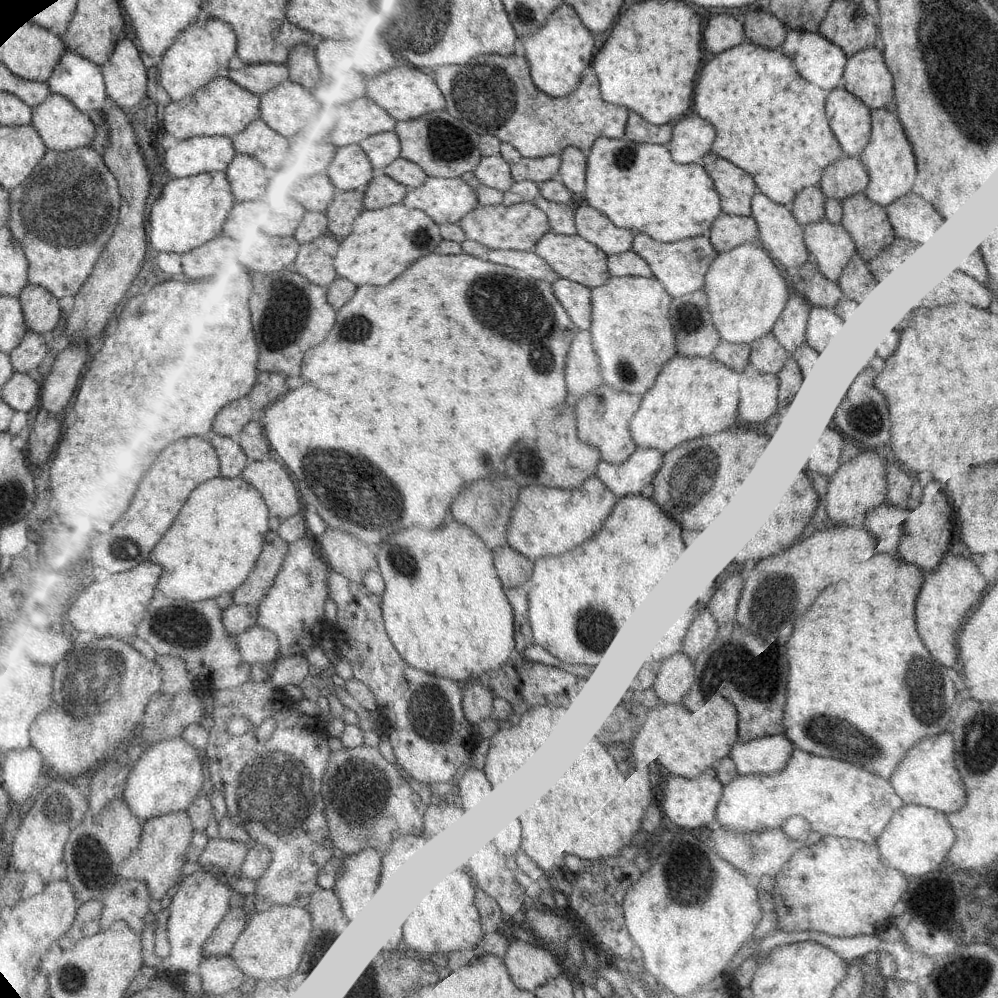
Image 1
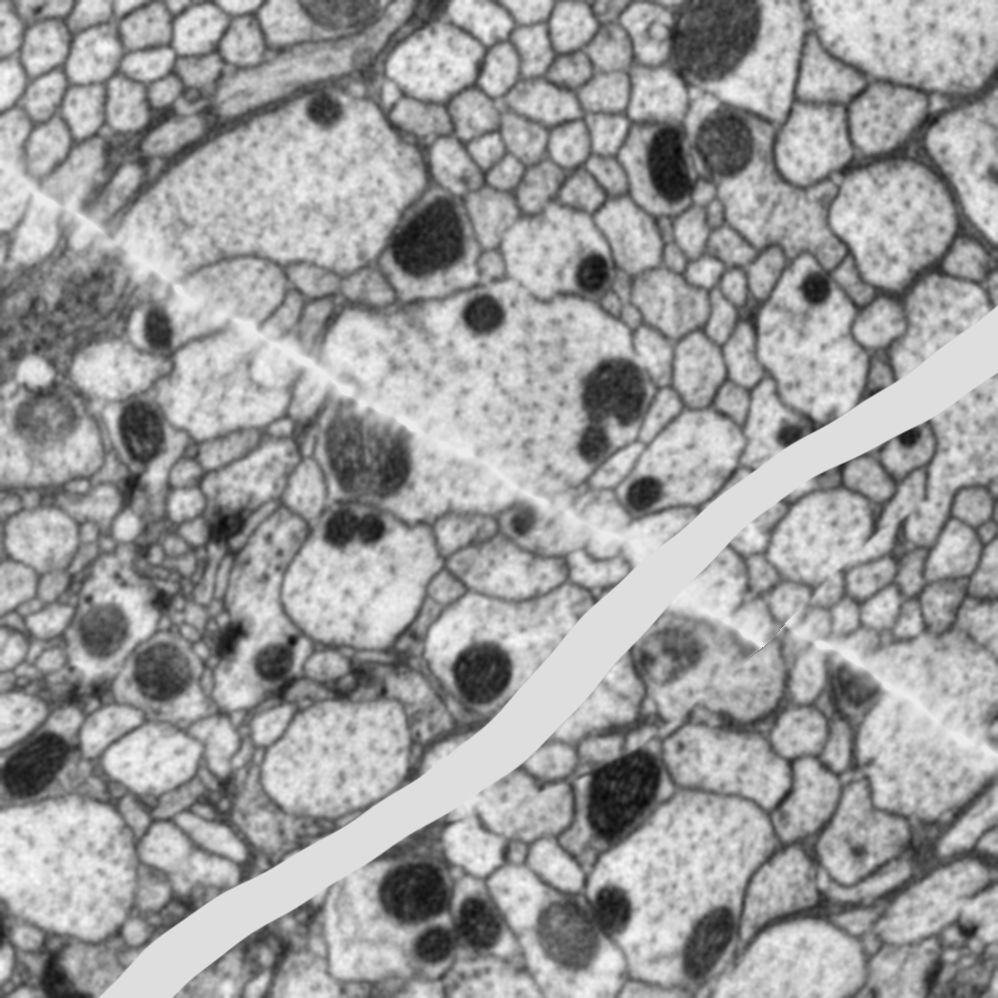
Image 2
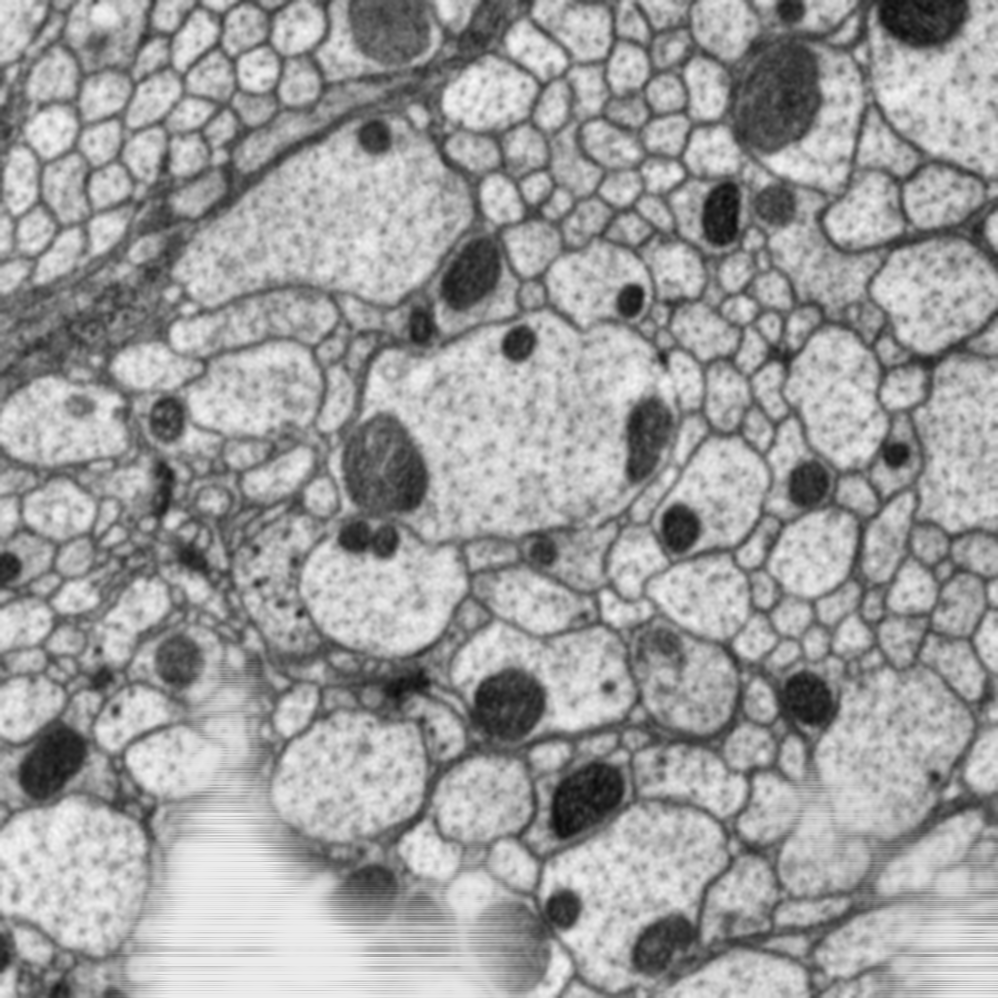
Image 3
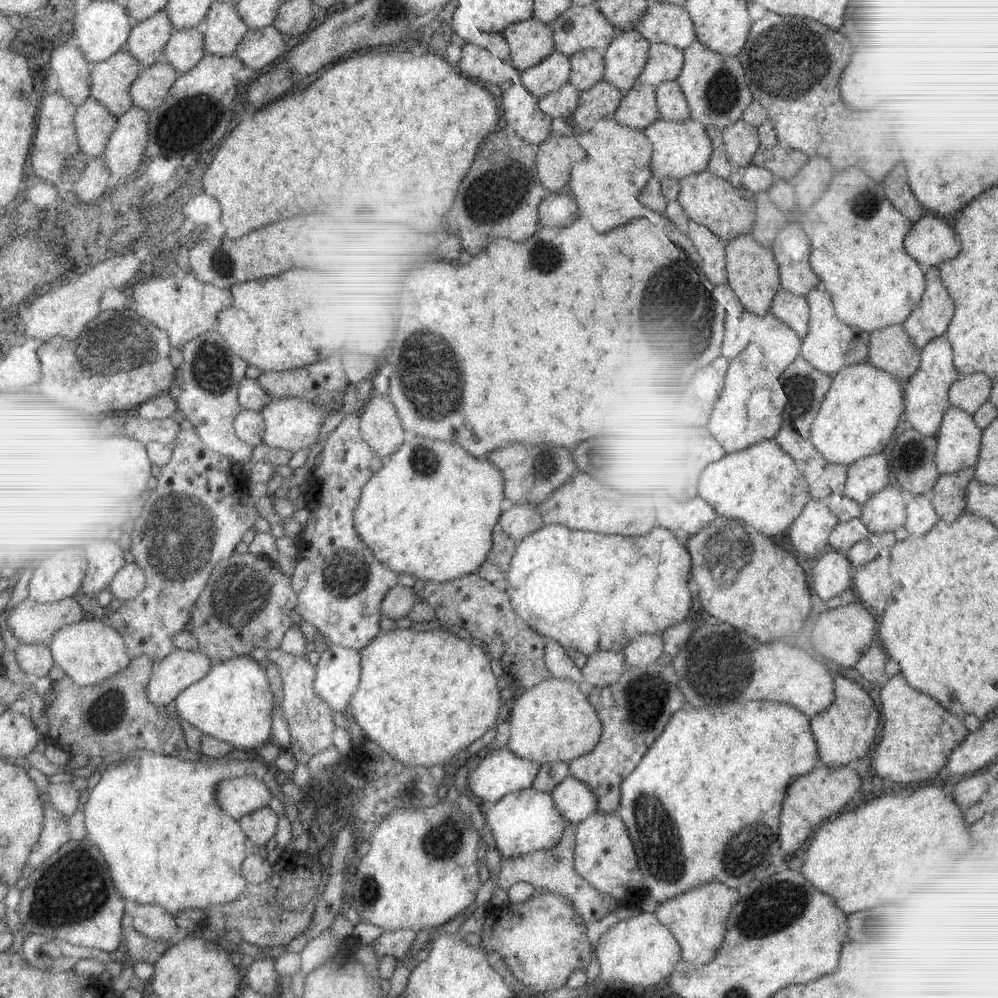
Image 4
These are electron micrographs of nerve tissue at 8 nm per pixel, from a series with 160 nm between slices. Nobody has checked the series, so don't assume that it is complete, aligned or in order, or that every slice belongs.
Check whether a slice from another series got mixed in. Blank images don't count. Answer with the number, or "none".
none

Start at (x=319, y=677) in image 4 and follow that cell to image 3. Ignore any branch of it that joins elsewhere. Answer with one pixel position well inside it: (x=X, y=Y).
(x=293, y=712)

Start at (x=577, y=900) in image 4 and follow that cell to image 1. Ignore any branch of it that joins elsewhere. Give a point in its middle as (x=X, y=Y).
(x=764, y=852)

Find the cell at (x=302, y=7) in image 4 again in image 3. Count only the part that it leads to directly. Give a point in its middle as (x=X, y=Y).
(x=255, y=111)

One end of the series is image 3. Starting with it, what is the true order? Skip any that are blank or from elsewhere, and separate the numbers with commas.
3, 2, 1, 4

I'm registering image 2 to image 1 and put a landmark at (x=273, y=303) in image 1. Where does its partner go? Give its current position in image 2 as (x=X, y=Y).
(x=427, y=226)

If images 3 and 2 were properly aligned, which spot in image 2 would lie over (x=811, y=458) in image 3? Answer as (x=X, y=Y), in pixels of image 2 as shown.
(x=792, y=410)

